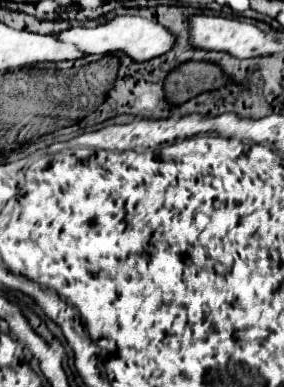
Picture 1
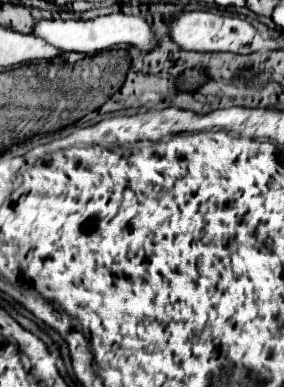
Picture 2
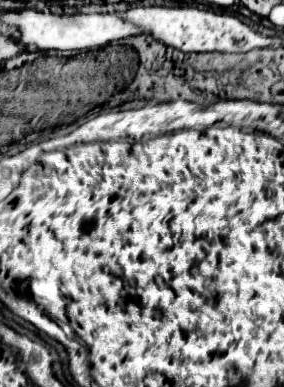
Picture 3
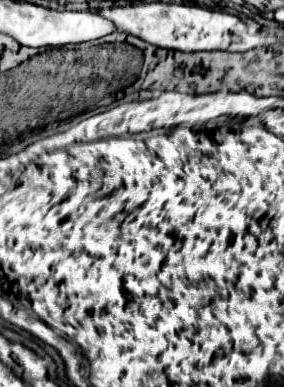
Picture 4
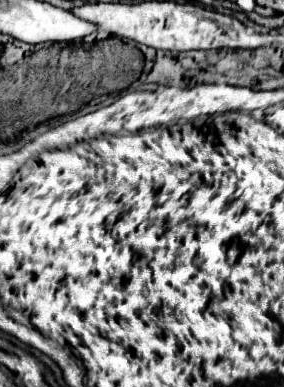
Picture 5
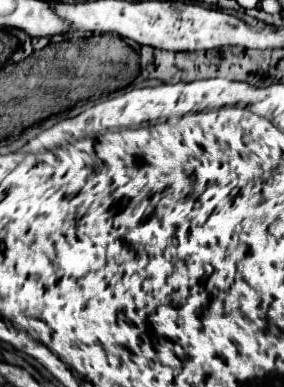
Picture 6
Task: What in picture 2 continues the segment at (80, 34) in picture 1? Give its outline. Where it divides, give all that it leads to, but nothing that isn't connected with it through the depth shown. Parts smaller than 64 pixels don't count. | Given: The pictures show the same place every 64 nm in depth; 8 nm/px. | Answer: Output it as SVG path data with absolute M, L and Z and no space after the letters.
M106 14L96 16L88 20L46 20L40 18L34 28L32 36L56 46L60 52L84 52L84 54L96 54L102 50L108 50L118 44L134 44L136 48L148 52L156 46L154 32L150 24L140 16L126 16L126 14Z

